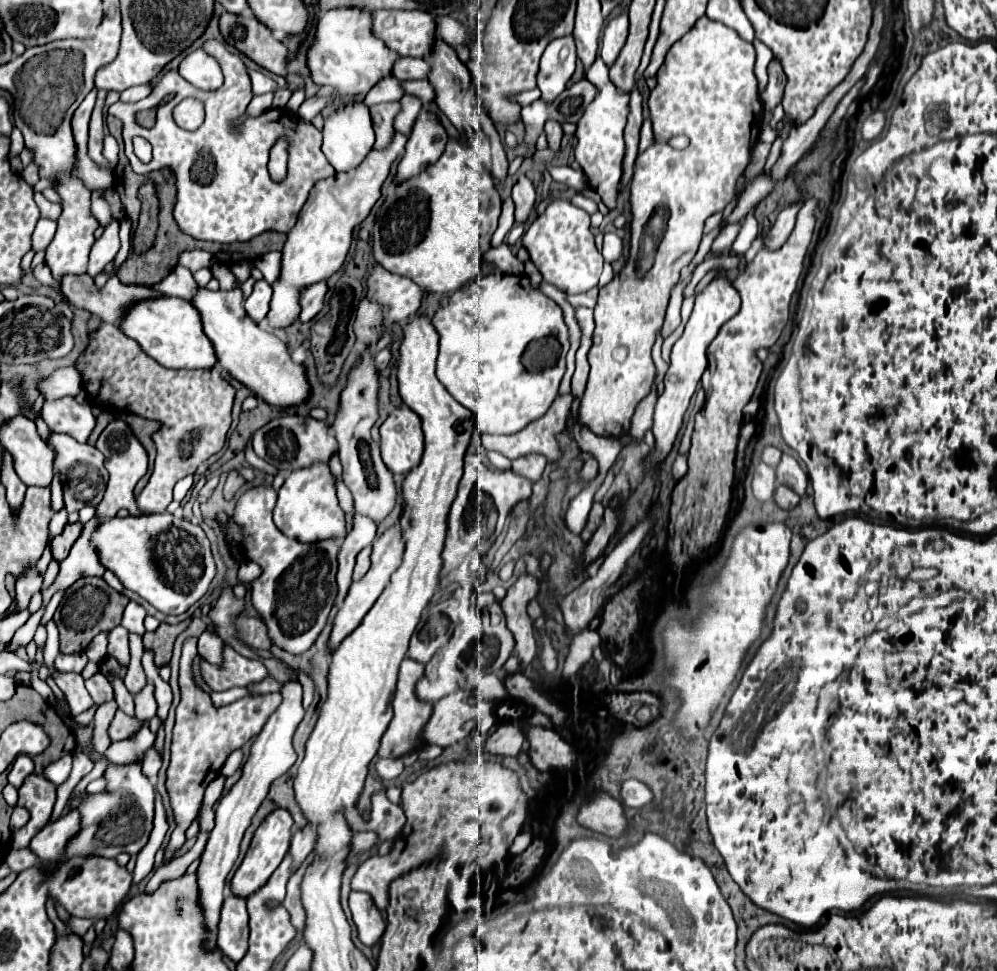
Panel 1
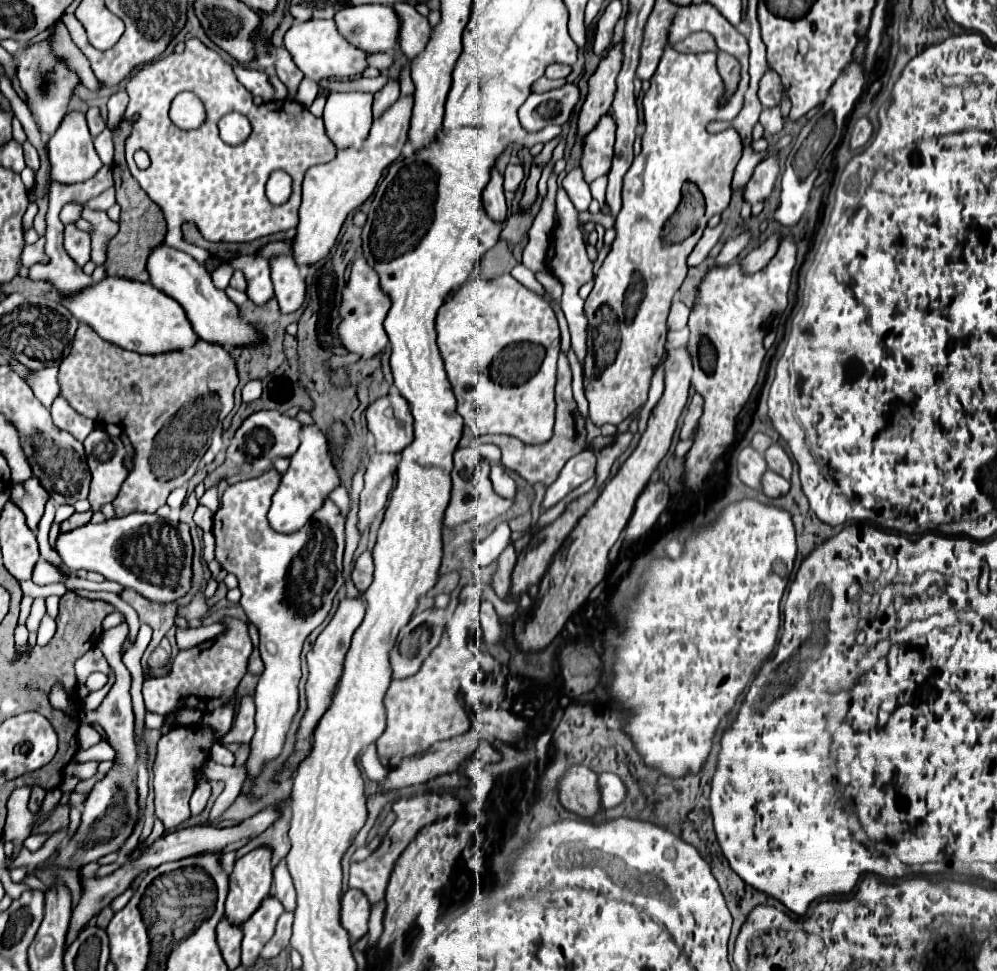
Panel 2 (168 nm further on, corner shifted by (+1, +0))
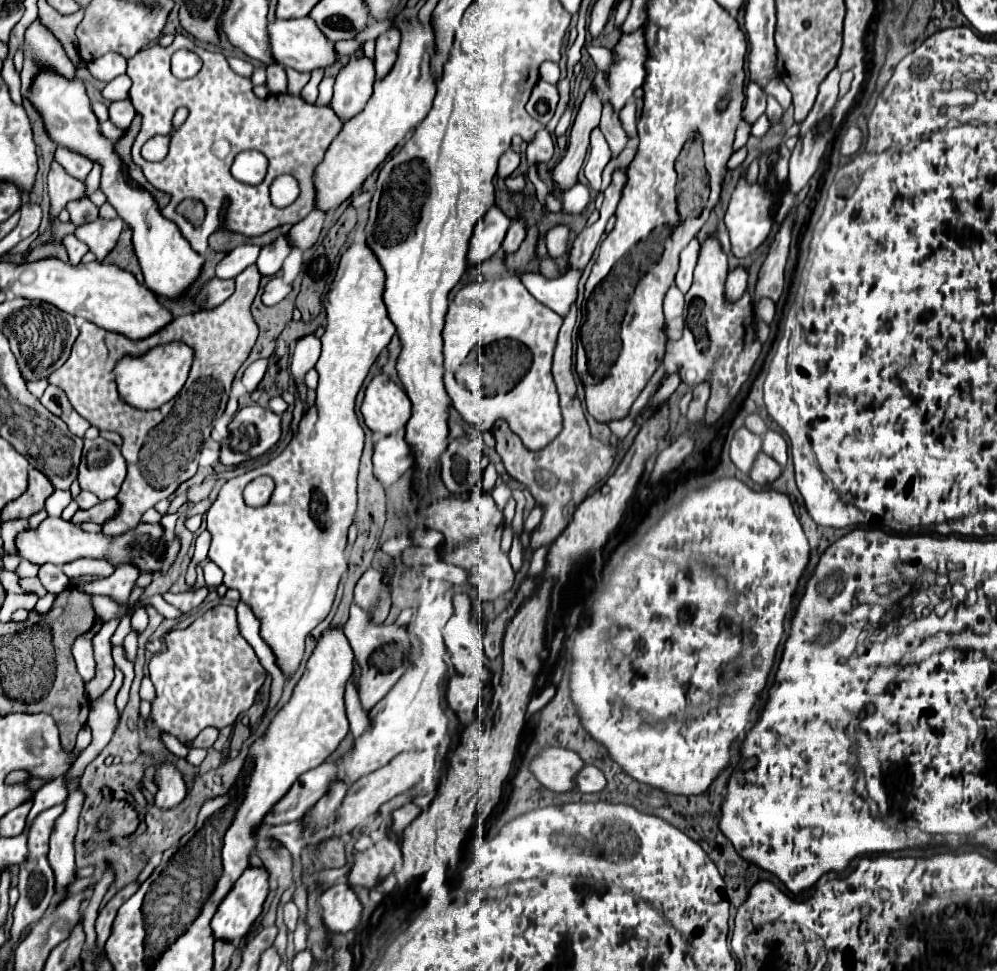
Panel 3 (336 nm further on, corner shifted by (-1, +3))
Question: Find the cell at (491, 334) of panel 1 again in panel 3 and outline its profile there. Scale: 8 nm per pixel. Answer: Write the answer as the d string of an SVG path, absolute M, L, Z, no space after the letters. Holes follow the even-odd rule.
M517 275L493 281L479 281L457 291L449 303L443 329L443 381L453 407L461 417L479 431L493 427L495 419L505 419L529 449L539 449L551 443L561 431L561 409L557 387L551 375L551 355L561 327L561 317L539 303L521 283ZM495 341L521 341L521 369L513 371L513 389L509 391L471 391L455 379L461 355L469 355L479 345Z

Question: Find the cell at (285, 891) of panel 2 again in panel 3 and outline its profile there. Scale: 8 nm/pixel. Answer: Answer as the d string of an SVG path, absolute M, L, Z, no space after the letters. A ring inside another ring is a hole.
M285 903L285 925L289 929L289 933L295 931L295 925L297 925L297 905L295 903Z

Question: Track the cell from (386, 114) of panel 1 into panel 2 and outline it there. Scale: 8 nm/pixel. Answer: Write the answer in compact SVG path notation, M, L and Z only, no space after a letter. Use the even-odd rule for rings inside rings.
M389 82L383 90L379 90L375 94L375 102L373 102L373 118L381 118L381 114L393 106L399 100L399 84L397 82Z

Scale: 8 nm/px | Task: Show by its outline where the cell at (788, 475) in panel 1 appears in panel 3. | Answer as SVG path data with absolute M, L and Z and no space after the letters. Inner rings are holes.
M769 429L769 431L763 435L763 453L767 453L767 455L773 457L781 467L785 467L785 463L787 463L787 441L783 439L783 435Z

